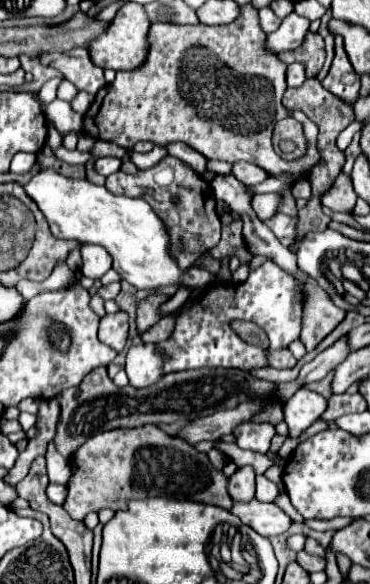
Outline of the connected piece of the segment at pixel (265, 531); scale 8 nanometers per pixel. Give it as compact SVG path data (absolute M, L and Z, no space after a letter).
M251 499L247 503L235 503L231 513L263 537L281 535L291 527L291 517L277 503L261 503Z

